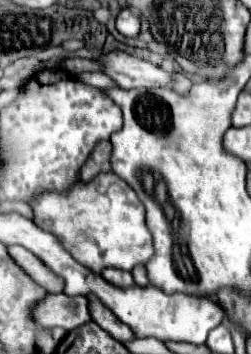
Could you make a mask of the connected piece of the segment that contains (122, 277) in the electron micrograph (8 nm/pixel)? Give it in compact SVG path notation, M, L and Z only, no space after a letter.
M104 269L104 271L102 271L102 277L104 277L108 283L116 285L116 287L130 287L130 285L134 285L132 273L128 273L128 271L120 271L120 269Z

